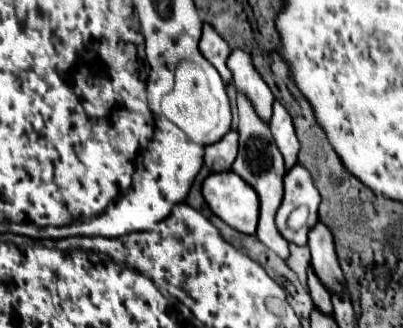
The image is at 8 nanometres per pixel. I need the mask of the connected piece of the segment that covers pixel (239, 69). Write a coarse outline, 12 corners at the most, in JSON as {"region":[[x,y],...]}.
{"region":[[233,49],[227,67],[235,87],[269,121],[275,97],[251,55]]}

